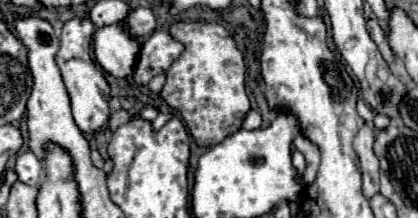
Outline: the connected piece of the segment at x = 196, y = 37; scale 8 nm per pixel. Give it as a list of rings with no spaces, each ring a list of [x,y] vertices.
[[[175,22],[169,34],[185,46],[183,54],[167,72],[161,98],[183,118],[199,146],[213,146],[241,128],[245,114],[251,110],[245,94],[245,62],[231,34],[216,22]]]

